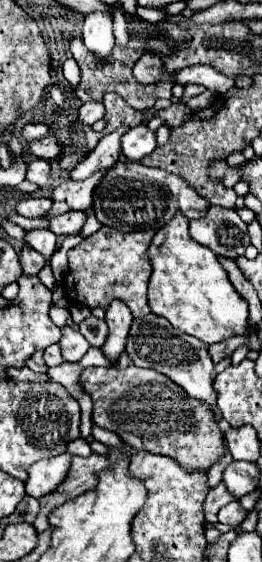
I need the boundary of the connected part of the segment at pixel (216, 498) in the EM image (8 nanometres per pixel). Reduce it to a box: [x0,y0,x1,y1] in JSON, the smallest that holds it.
[205,482,239,522]

